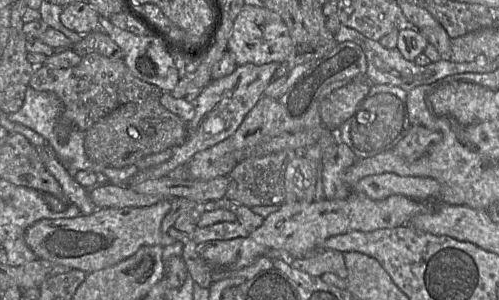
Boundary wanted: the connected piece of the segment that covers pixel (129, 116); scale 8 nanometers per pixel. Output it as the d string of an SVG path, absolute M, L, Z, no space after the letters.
M159 99L128 102L100 118L85 131L84 150L92 161L115 168L135 165L143 157L182 145L187 122L161 105Z

